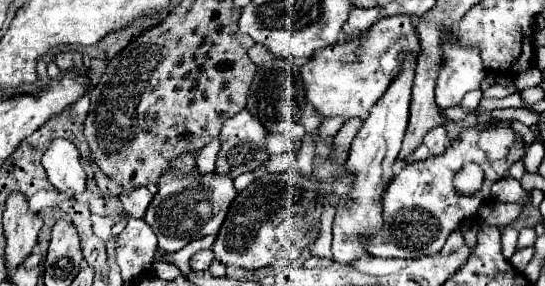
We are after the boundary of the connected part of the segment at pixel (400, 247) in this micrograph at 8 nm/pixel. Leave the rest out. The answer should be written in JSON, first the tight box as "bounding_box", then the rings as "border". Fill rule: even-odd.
{"bounding_box":[367,122,525,258],"border":[[[493,122],[493,124],[487,124],[487,126],[477,124],[477,126],[471,126],[471,128],[465,128],[459,134],[459,138],[451,146],[447,146],[447,150],[441,156],[431,156],[427,160],[407,164],[399,172],[399,176],[395,176],[391,180],[391,184],[387,186],[387,190],[383,194],[383,222],[385,222],[385,226],[383,226],[383,230],[377,236],[367,240],[369,254],[381,256],[381,258],[419,258],[419,256],[433,256],[433,254],[437,254],[443,248],[447,236],[453,230],[457,230],[465,222],[477,220],[479,208],[483,204],[489,204],[491,184],[501,180],[501,178],[507,178],[511,164],[515,164],[523,156],[525,156],[525,142],[523,142],[523,138],[509,124],[501,124],[501,122],[495,124]],[[467,162],[479,164],[483,168],[483,172],[485,172],[485,182],[483,182],[483,188],[479,190],[477,196],[461,196],[453,188],[455,174]]]}

